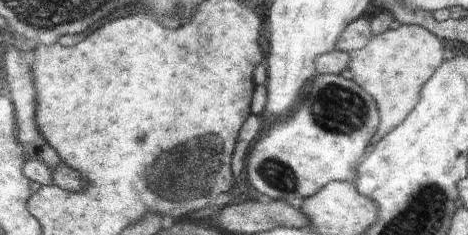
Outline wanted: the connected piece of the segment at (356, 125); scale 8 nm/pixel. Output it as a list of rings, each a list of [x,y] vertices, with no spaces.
[[[319,74],[317,79],[313,79],[313,83],[309,83],[308,94],[305,95],[305,99],[301,99],[300,106],[297,107],[297,109],[285,120],[277,121],[275,125],[271,125],[269,131],[267,131],[267,133],[265,133],[255,145],[253,145],[251,155],[249,155],[249,160],[246,161],[246,179],[251,184],[251,187],[255,187],[257,191],[261,191],[261,193],[267,195],[267,197],[271,197],[273,200],[291,202],[297,197],[301,197],[302,199],[311,197],[312,195],[315,195],[317,191],[323,190],[324,187],[331,182],[340,181],[353,183],[355,179],[360,177],[358,167],[360,160],[365,156],[369,149],[369,141],[375,138],[375,135],[378,133],[375,129],[380,127],[380,109],[373,97],[369,97],[369,95],[370,94],[365,91],[360,84],[355,83],[355,81],[351,79],[346,79],[341,75],[335,74]]]

